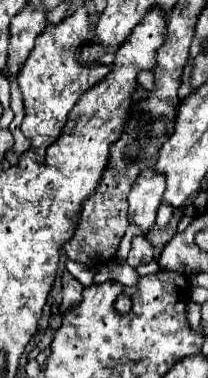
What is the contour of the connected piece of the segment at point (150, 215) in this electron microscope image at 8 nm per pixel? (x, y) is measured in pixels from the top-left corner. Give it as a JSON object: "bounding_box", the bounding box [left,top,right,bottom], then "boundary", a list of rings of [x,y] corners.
{"bounding_box":[128,170,164,236],"boundary":[[[144,170],[136,178],[132,192],[128,196],[128,218],[130,224],[142,228],[144,236],[154,228],[156,210],[164,194],[164,178],[154,170]]]}

